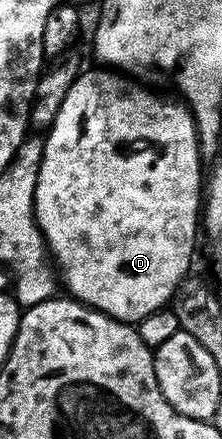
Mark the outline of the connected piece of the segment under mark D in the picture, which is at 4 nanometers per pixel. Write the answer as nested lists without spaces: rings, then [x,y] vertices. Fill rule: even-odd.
[[[98,70],[102,72],[83,71],[81,75],[72,82],[68,94],[64,97],[64,102],[60,106],[59,113],[51,122],[48,131],[44,136],[42,146],[42,161],[40,162],[40,174],[36,178],[36,194],[34,195],[34,217],[38,223],[38,229],[42,232],[43,238],[46,240],[46,251],[52,257],[53,263],[56,265],[57,275],[60,277],[60,284],[63,289],[67,288],[69,295],[75,300],[79,300],[81,304],[86,304],[90,308],[94,308],[98,312],[108,314],[114,320],[123,320],[125,324],[137,325],[138,321],[148,318],[148,314],[152,314],[156,310],[167,307],[173,301],[174,291],[186,279],[191,271],[190,259],[194,256],[194,243],[197,242],[198,236],[200,240],[200,213],[202,211],[202,201],[204,199],[204,161],[200,151],[198,142],[198,127],[194,124],[194,116],[191,114],[189,107],[185,103],[173,104],[170,100],[165,100],[162,96],[157,96],[154,92],[149,92],[142,84],[137,84],[137,79],[131,78],[126,74],[119,74],[114,70]]]

